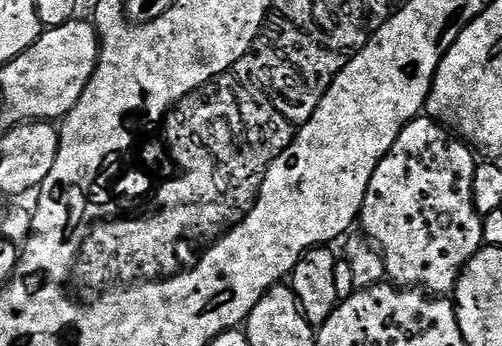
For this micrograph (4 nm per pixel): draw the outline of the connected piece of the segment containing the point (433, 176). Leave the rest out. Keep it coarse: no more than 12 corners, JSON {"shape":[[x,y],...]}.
{"shape":[[426,114],[358,223],[386,279],[443,298],[483,242],[477,156]]}

